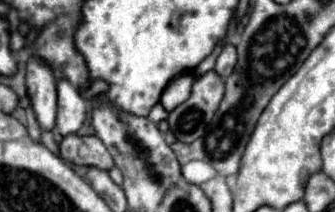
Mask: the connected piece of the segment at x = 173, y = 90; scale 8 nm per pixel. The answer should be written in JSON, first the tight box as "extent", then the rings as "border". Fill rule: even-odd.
{"extent":[160,73,194,111],"border":[[[190,73],[178,75],[174,81],[170,81],[170,85],[166,87],[166,91],[162,93],[162,99],[160,99],[160,103],[164,105],[164,109],[172,111],[180,103],[184,103],[190,97],[192,83],[194,83],[194,79],[192,79]]]}

